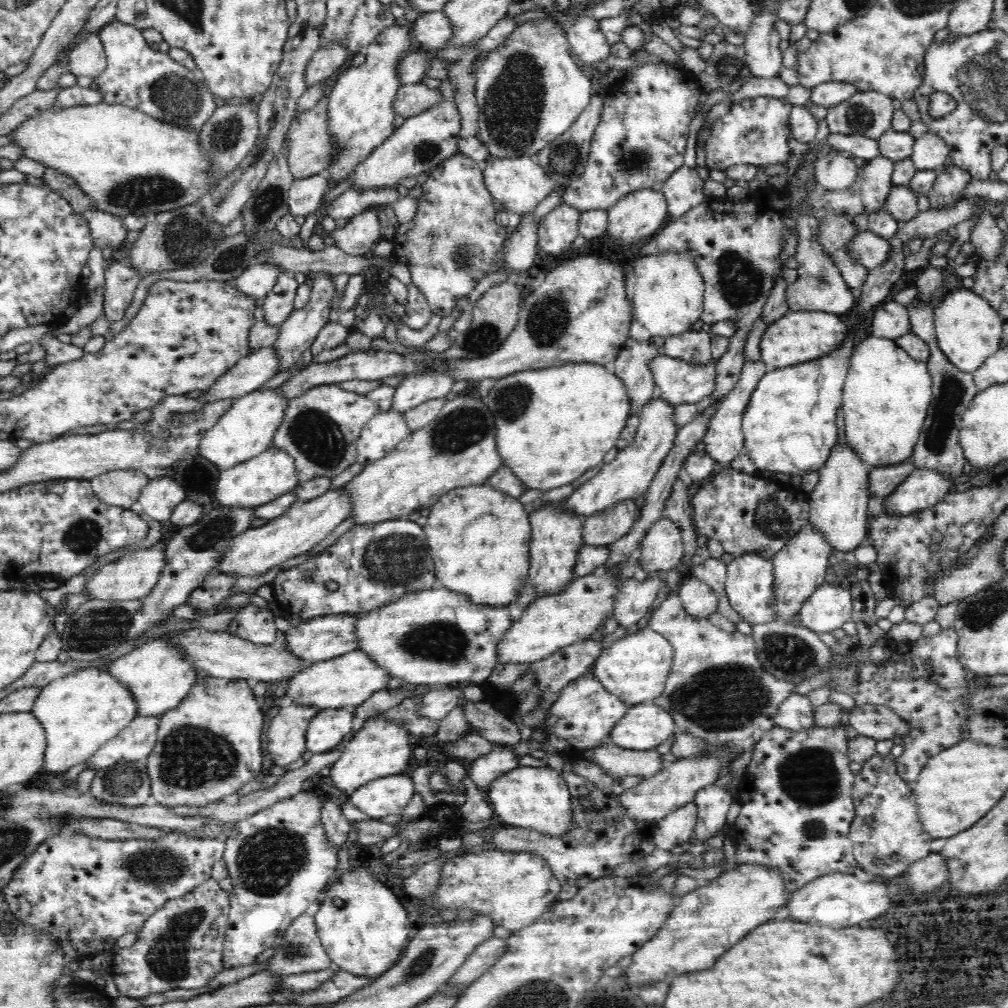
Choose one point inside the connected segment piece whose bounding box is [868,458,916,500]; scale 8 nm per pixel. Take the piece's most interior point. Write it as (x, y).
(883, 481)

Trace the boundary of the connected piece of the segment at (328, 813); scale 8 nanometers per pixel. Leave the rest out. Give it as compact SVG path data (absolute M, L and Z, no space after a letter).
M327 799L322 802L322 825L324 825L324 831L328 835L328 843L340 850L346 844L349 833L354 830L353 824L344 816L341 806L336 804L338 801L334 803L334 800Z

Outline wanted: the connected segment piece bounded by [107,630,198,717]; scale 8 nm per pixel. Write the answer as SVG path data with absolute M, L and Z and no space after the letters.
M178 630L169 631L158 639L139 644L131 652L117 658L107 668L111 675L119 680L132 693L137 704L137 714L140 716L162 716L164 712L176 708L185 696L188 696L190 689L198 680L196 669L183 657L183 650L179 650L175 644L171 644L169 638Z

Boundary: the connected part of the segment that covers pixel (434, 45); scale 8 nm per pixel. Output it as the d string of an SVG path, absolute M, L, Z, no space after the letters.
M443 10L424 13L411 24L423 50L440 50L453 35L453 28Z

